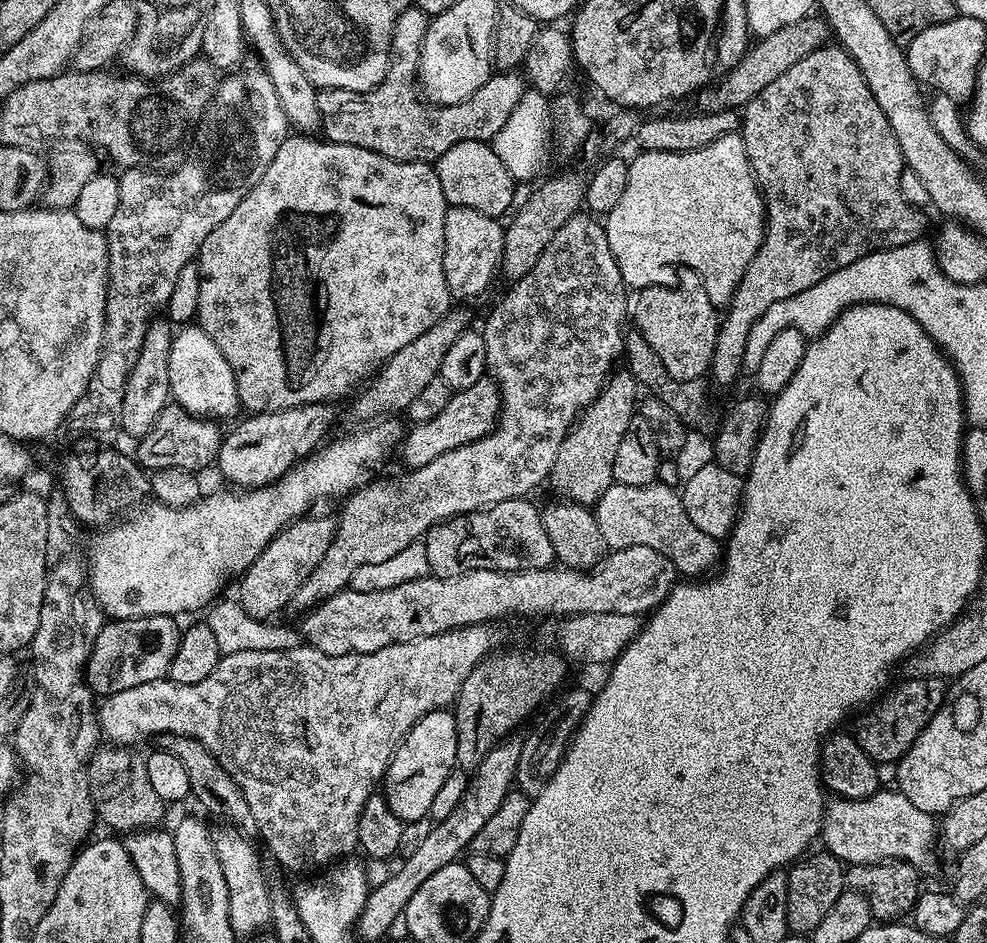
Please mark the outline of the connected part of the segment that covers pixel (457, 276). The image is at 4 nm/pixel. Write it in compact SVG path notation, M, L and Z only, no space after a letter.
M449 207L444 231L446 286L453 301L472 300L492 284L501 271L505 225L497 217L478 214L469 208Z

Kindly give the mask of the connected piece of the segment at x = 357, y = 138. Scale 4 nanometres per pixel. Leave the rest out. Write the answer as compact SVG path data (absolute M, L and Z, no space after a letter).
M409 6L397 18L392 31L388 72L377 88L371 88L368 92L347 92L344 88L326 88L317 95L323 139L331 140L334 144L360 146L362 150L372 150L374 154L382 154L386 158L427 164L442 158L442 154L446 154L450 146L458 146L458 142L475 140L491 142L495 138L495 135L502 130L502 126L506 125L506 120L513 113L514 106L517 106L526 91L525 77L516 70L497 71L481 88L474 90L470 98L457 104L433 104L422 98L421 89L418 87L418 73L422 42L426 38L429 19L428 13L415 6Z

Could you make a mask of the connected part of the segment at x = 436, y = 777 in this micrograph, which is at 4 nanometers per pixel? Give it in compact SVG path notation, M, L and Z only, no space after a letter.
M437 710L426 714L404 736L382 781L382 795L390 810L398 814L405 824L422 820L428 816L430 802L434 802L442 782L446 782L449 771L457 767L458 734L456 718L451 711Z

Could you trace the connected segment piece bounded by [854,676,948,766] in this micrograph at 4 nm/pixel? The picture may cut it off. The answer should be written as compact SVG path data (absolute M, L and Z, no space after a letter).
M941 677L904 678L897 688L889 687L879 697L875 707L868 710L873 710L873 712L865 711L863 713L865 716L861 718L860 725L854 729L858 746L862 746L864 753L876 765L895 765L904 757L906 750L910 750L910 746L914 746L918 734L922 734L922 730L926 730L930 718L934 718L934 714L938 714L942 702L947 696L948 684Z

